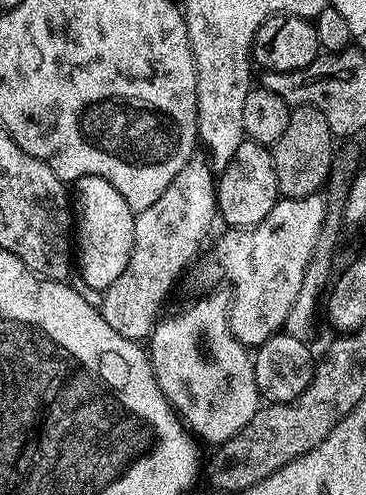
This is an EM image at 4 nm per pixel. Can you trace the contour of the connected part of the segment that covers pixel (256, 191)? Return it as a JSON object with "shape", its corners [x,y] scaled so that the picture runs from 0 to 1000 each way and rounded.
{"shape":[[[661,285],[645,311],[590,360],[590,418],[601,440],[628,461],[680,461],[710,453],[743,428],[762,404],[760,349],[749,337],[746,309],[705,287]]]}

